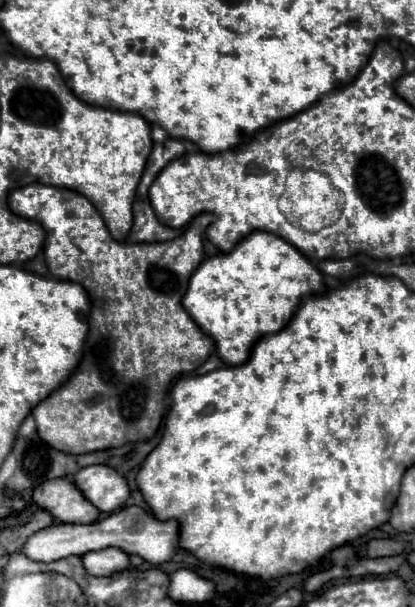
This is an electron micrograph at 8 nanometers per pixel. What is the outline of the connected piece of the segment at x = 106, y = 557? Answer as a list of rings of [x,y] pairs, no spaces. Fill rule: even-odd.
[[[111,546],[107,550],[97,550],[97,552],[85,554],[83,564],[85,564],[87,572],[93,576],[111,576],[119,570],[129,568],[129,554],[125,550]],[[119,560],[121,560],[121,566],[119,566]]]

